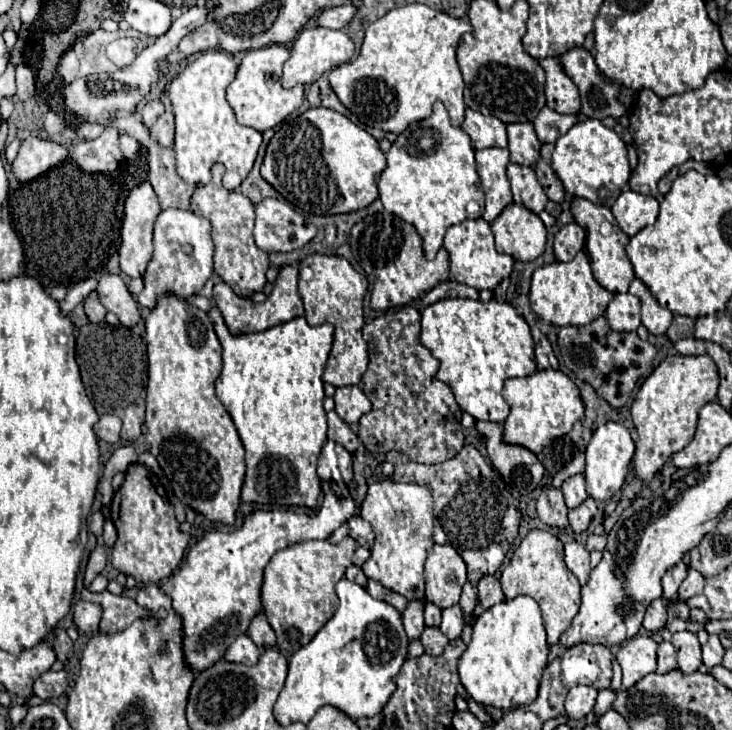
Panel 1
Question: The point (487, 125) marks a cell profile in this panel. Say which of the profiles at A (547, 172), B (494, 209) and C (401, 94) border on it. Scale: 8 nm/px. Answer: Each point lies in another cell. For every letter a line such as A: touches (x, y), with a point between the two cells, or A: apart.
A: apart
B: touches (491, 147)
C: touches (463, 116)

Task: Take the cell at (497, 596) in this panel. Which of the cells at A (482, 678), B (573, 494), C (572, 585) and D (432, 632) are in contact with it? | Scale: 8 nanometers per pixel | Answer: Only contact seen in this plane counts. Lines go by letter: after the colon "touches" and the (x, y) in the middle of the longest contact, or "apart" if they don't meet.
A: touches (494, 604)
B: apart
C: touches (502, 589)
D: apart

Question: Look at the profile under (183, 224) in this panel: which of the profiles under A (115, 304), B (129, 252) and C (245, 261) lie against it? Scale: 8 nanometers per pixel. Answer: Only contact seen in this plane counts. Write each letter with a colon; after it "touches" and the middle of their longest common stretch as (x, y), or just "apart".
A: touches (137, 303)
B: touches (152, 242)
C: touches (210, 235)

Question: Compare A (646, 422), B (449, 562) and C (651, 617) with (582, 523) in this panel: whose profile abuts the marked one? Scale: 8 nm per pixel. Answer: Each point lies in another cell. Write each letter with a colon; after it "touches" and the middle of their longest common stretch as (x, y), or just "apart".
A: apart
B: apart
C: apart

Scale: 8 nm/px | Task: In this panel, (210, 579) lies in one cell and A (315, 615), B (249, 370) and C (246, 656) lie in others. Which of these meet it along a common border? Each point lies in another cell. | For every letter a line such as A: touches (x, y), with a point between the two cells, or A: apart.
A: touches (272, 556)
B: touches (280, 507)
C: touches (231, 643)

